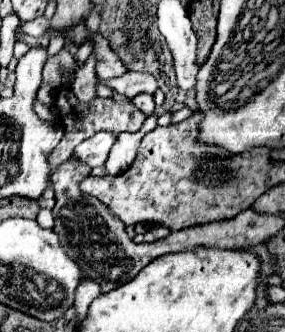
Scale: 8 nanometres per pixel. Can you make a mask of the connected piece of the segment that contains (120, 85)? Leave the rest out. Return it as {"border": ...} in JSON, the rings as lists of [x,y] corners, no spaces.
{"border":[[[127,72],[119,78],[113,78],[111,82],[103,82],[105,86],[113,88],[117,94],[125,96],[125,98],[135,98],[141,92],[153,94],[157,90],[157,80],[151,74],[145,72]]]}

